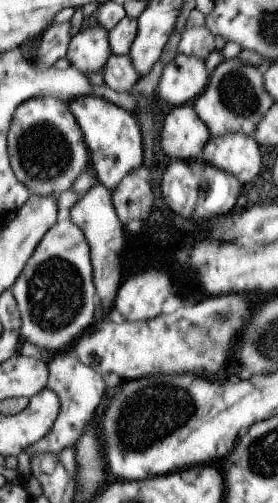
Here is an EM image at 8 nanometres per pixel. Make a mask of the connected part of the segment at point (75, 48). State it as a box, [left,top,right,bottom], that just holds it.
[65,24,110,75]

